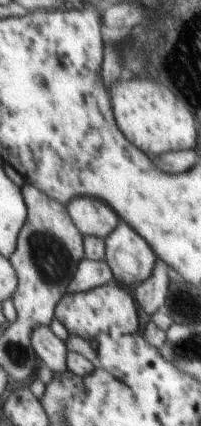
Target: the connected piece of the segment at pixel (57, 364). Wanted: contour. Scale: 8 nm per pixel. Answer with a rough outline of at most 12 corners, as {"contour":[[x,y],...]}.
{"contour":[[48,325],[32,329],[37,357],[53,373],[68,369],[66,342]]}

